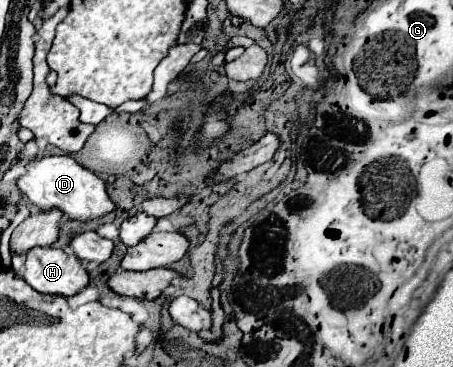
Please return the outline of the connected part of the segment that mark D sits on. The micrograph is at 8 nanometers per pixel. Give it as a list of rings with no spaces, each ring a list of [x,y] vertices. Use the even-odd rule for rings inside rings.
[[[69,155],[31,159],[27,163],[25,175],[21,175],[17,179],[17,187],[21,189],[21,193],[27,195],[27,199],[31,203],[41,205],[43,209],[59,207],[69,219],[77,219],[77,221],[97,219],[97,217],[103,217],[115,209],[113,201],[109,199],[109,195],[105,191],[105,181],[101,177],[97,177],[93,171],[79,165]]]

